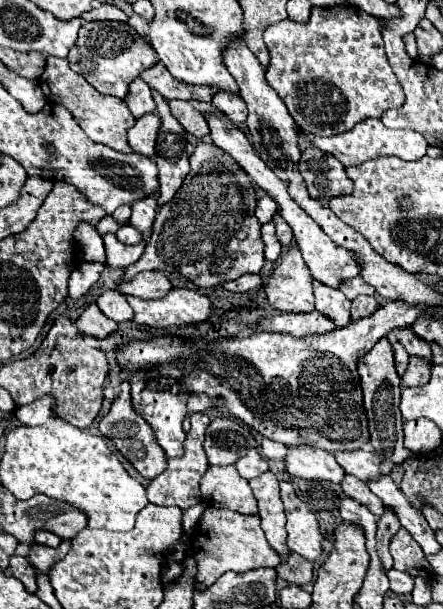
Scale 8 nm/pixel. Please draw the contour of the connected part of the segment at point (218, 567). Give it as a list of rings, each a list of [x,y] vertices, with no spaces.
[[[209,506],[201,514],[195,532],[191,534],[191,556],[197,560],[197,582],[211,586],[227,570],[245,572],[263,566],[279,566],[279,554],[269,546],[265,532],[259,526],[259,518],[245,516],[227,508]]]

